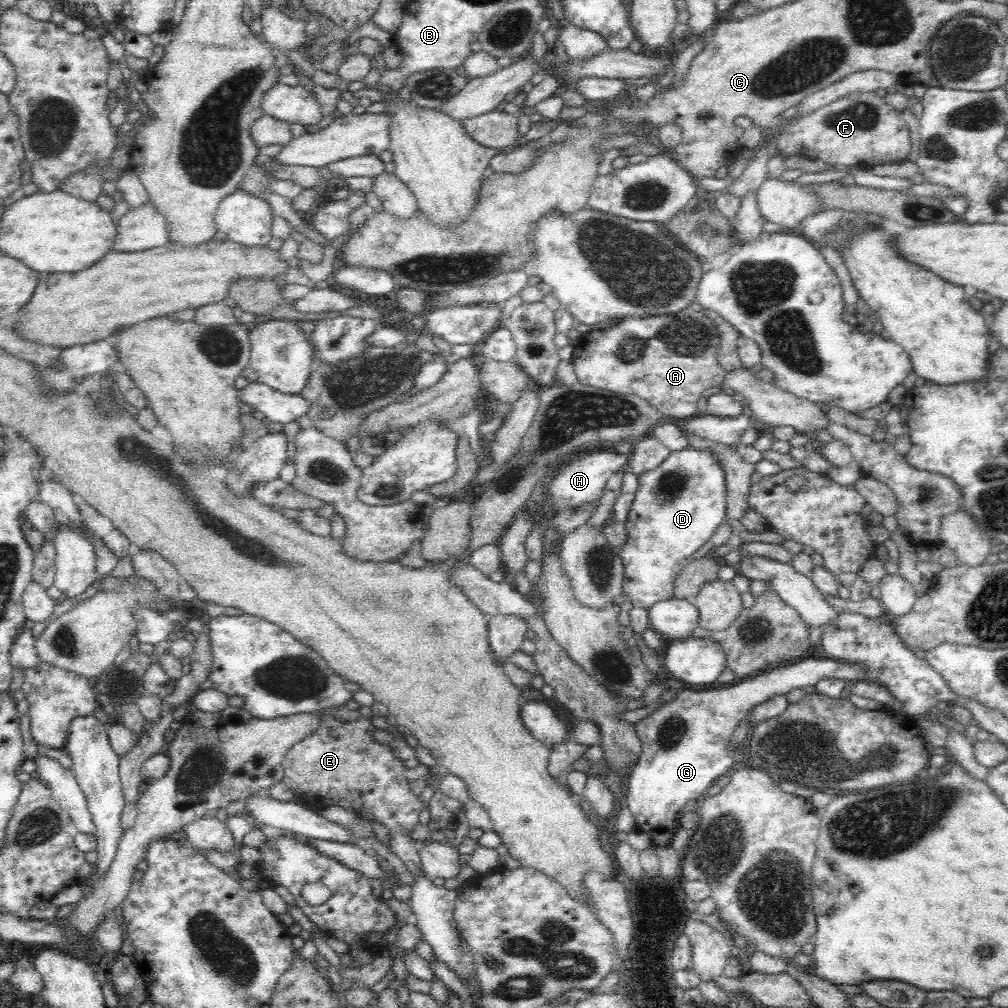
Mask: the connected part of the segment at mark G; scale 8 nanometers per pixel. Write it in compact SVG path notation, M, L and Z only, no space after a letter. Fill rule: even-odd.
M828 658L802 659L787 667L760 673L756 678L732 687L708 692L680 689L673 701L662 704L651 715L639 720L635 731L641 740L641 753L629 776L626 802L635 818L635 829L649 835L652 849L671 844L688 800L705 797L714 780L736 767L730 738L736 726L755 706L776 694L786 696L791 690L815 686L828 678L854 684L867 678L867 668L862 663Z

